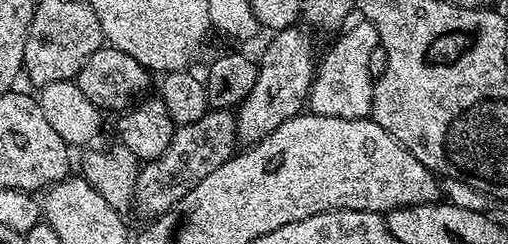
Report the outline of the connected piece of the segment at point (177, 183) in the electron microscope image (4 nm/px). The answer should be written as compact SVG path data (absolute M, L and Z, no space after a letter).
M210 109L208 113L191 124L174 129L167 151L156 160L144 163L139 169L136 186L131 199L132 206L147 220L169 211L174 204L209 176L215 168L225 163L235 152L235 134L239 127L232 111Z

